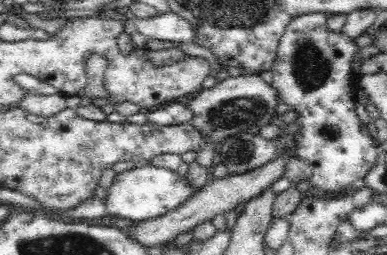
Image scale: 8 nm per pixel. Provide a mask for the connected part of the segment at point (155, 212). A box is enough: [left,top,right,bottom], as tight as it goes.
[104,164,200,222]

